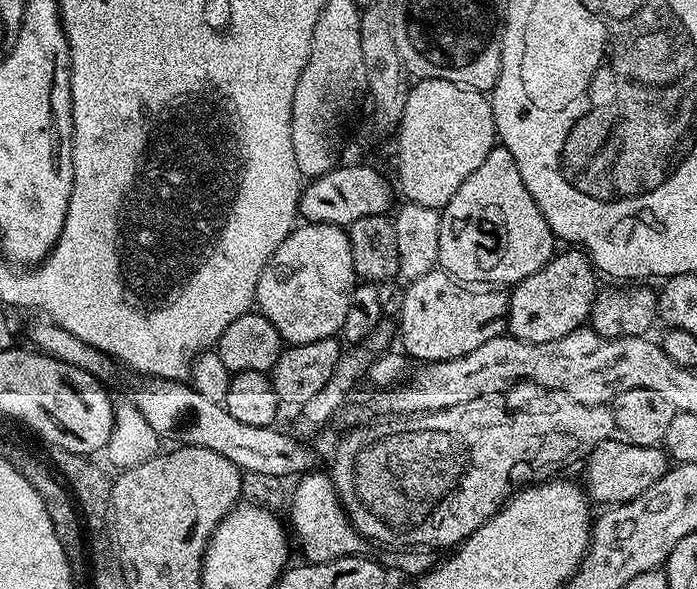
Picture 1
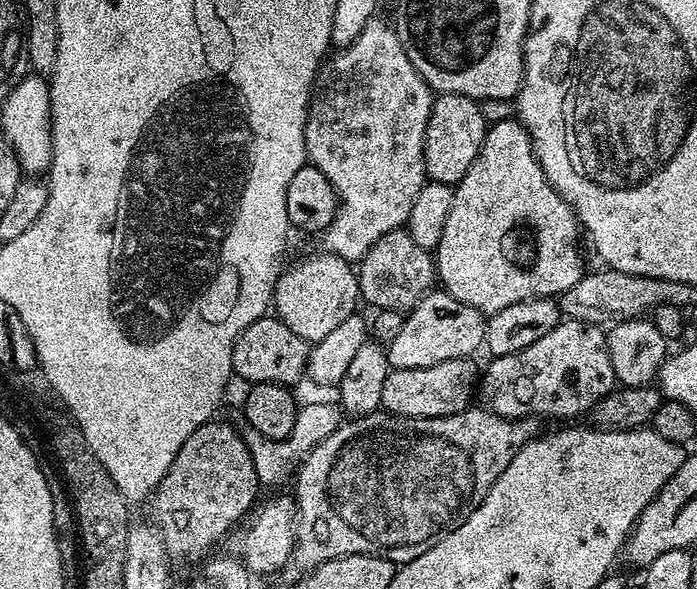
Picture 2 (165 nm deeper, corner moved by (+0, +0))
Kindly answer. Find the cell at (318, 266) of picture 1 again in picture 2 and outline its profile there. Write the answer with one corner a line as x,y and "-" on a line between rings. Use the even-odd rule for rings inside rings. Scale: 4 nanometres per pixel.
325,252
318,254
318,256
300,261
293,268
285,267
272,289
275,315
286,326
290,326
290,330
294,330
294,334
298,334
298,338
309,342
326,338
326,334
330,334
330,330
338,330
338,325
346,322
346,318
353,316
357,311
356,304
361,303
360,277
357,269
340,256

